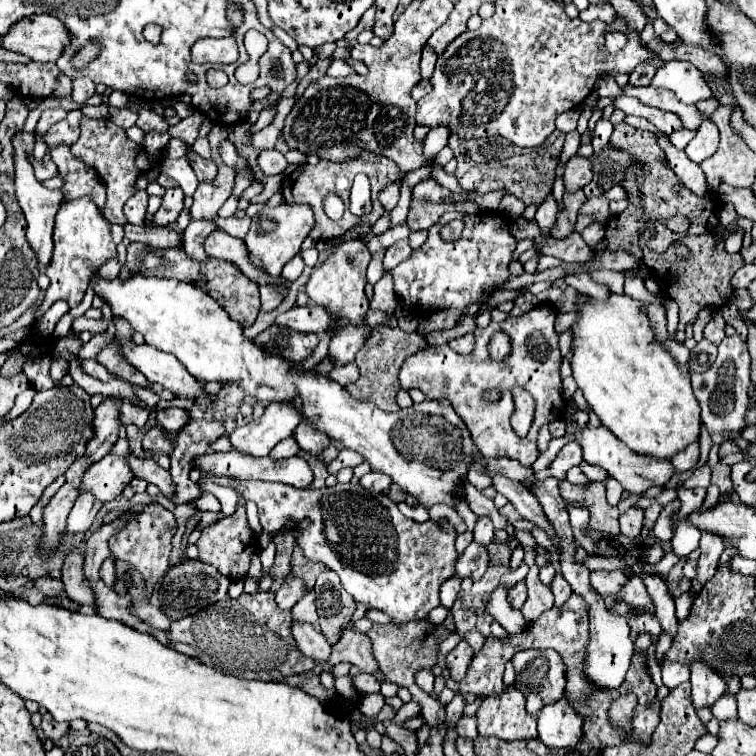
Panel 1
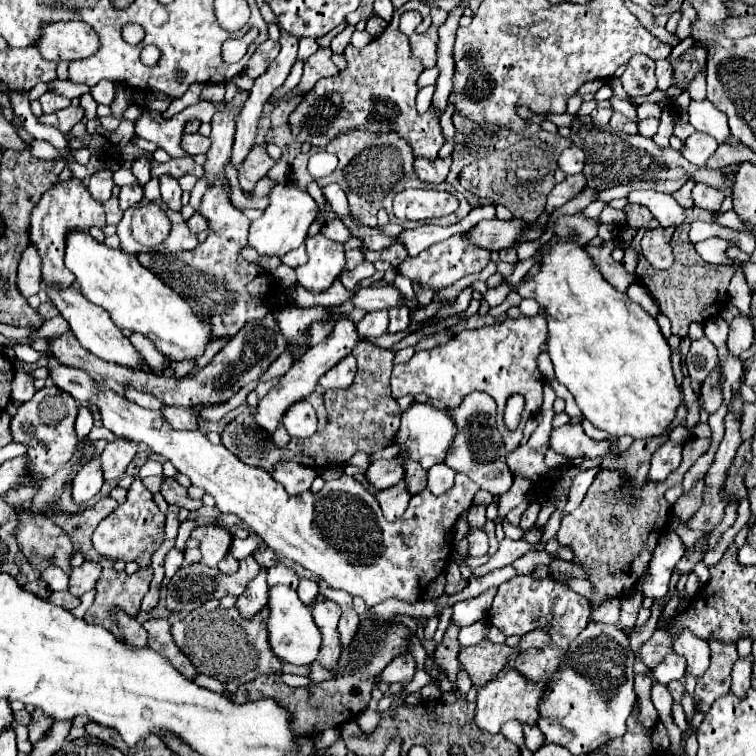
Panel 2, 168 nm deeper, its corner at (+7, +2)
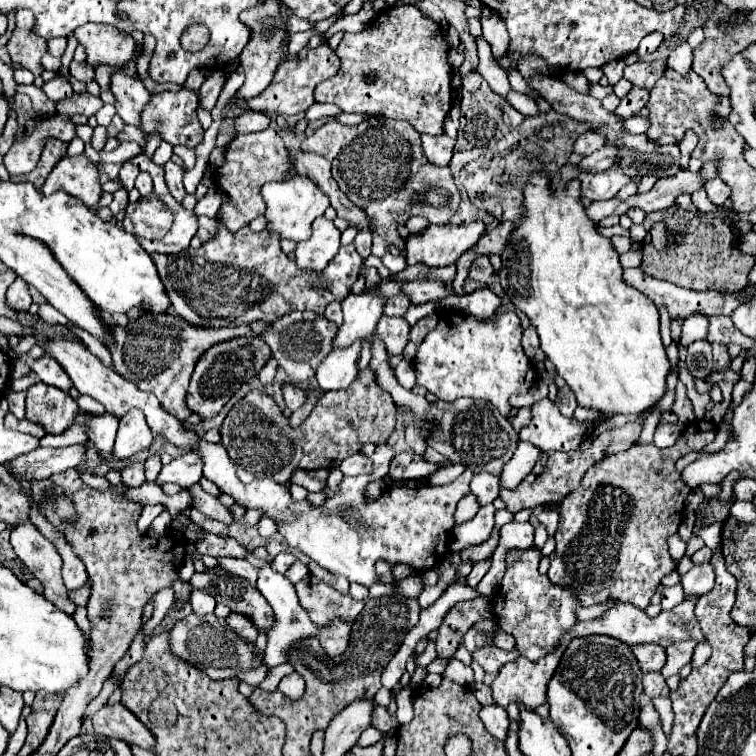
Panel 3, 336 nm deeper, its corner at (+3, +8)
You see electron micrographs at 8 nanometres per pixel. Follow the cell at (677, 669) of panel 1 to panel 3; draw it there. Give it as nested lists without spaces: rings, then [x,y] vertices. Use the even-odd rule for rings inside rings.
[[[684,640],[684,642],[678,642],[678,644],[668,646],[668,648],[666,648],[666,664],[664,664],[664,668],[660,670],[662,676],[664,676],[664,678],[674,676],[674,674],[678,674],[686,664],[690,664],[694,648],[696,648],[696,642],[694,642],[694,640]]]

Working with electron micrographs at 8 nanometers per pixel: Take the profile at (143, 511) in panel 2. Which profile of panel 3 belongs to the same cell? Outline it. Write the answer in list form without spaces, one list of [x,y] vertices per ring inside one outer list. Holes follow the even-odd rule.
[[[134,462],[130,466],[126,466],[122,470],[122,480],[126,486],[142,486],[146,482],[146,476],[144,476],[144,464],[140,462]]]

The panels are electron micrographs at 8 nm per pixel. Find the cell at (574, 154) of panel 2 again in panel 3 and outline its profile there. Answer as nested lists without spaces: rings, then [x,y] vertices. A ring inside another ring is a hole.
[[[584,132],[576,142],[574,142],[574,152],[580,156],[590,156],[598,148],[604,146],[604,138],[594,132]]]

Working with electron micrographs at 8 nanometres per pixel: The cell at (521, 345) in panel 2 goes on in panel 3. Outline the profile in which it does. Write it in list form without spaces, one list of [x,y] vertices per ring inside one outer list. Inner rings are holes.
[[[446,312],[440,316],[438,326],[418,346],[414,358],[416,382],[446,402],[462,396],[488,400],[508,418],[512,410],[510,396],[526,394],[538,382],[520,344],[522,330],[516,312],[506,312],[494,320],[478,320],[460,312]]]

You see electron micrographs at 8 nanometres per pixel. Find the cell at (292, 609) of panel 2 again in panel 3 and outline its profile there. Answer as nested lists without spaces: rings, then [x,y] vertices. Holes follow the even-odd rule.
[[[264,566],[264,568],[258,570],[258,590],[260,590],[260,594],[268,600],[268,604],[274,610],[274,624],[268,630],[268,646],[266,646],[266,652],[264,652],[266,654],[264,656],[264,664],[268,664],[268,666],[274,668],[278,664],[288,662],[288,652],[300,640],[317,636],[319,629],[316,624],[312,624],[308,612],[304,612],[304,606],[300,604],[300,600],[296,596],[296,588],[294,588],[294,584],[286,576],[276,574],[274,570],[270,570],[268,566]]]

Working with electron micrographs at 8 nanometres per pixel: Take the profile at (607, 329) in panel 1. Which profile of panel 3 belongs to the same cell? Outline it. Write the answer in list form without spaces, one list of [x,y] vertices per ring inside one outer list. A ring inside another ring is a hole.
[[[544,174],[530,176],[524,190],[524,222],[520,222],[502,252],[500,284],[510,302],[528,314],[536,326],[540,348],[554,364],[558,376],[572,388],[582,408],[596,410],[606,416],[640,414],[652,408],[666,394],[666,376],[670,360],[660,336],[658,310],[642,292],[622,280],[622,266],[610,240],[596,232],[594,222],[580,204],[580,182],[572,180],[566,192],[550,192]]]

